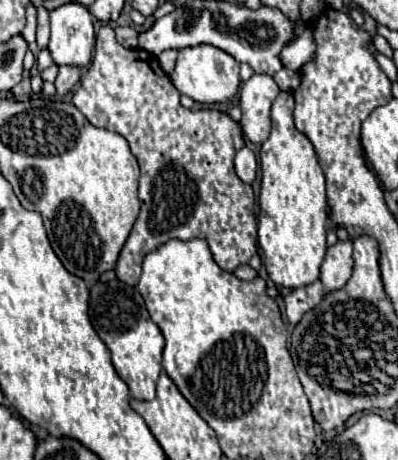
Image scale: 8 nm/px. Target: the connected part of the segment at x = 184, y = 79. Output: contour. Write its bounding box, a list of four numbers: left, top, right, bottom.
[170,45,240,103]

